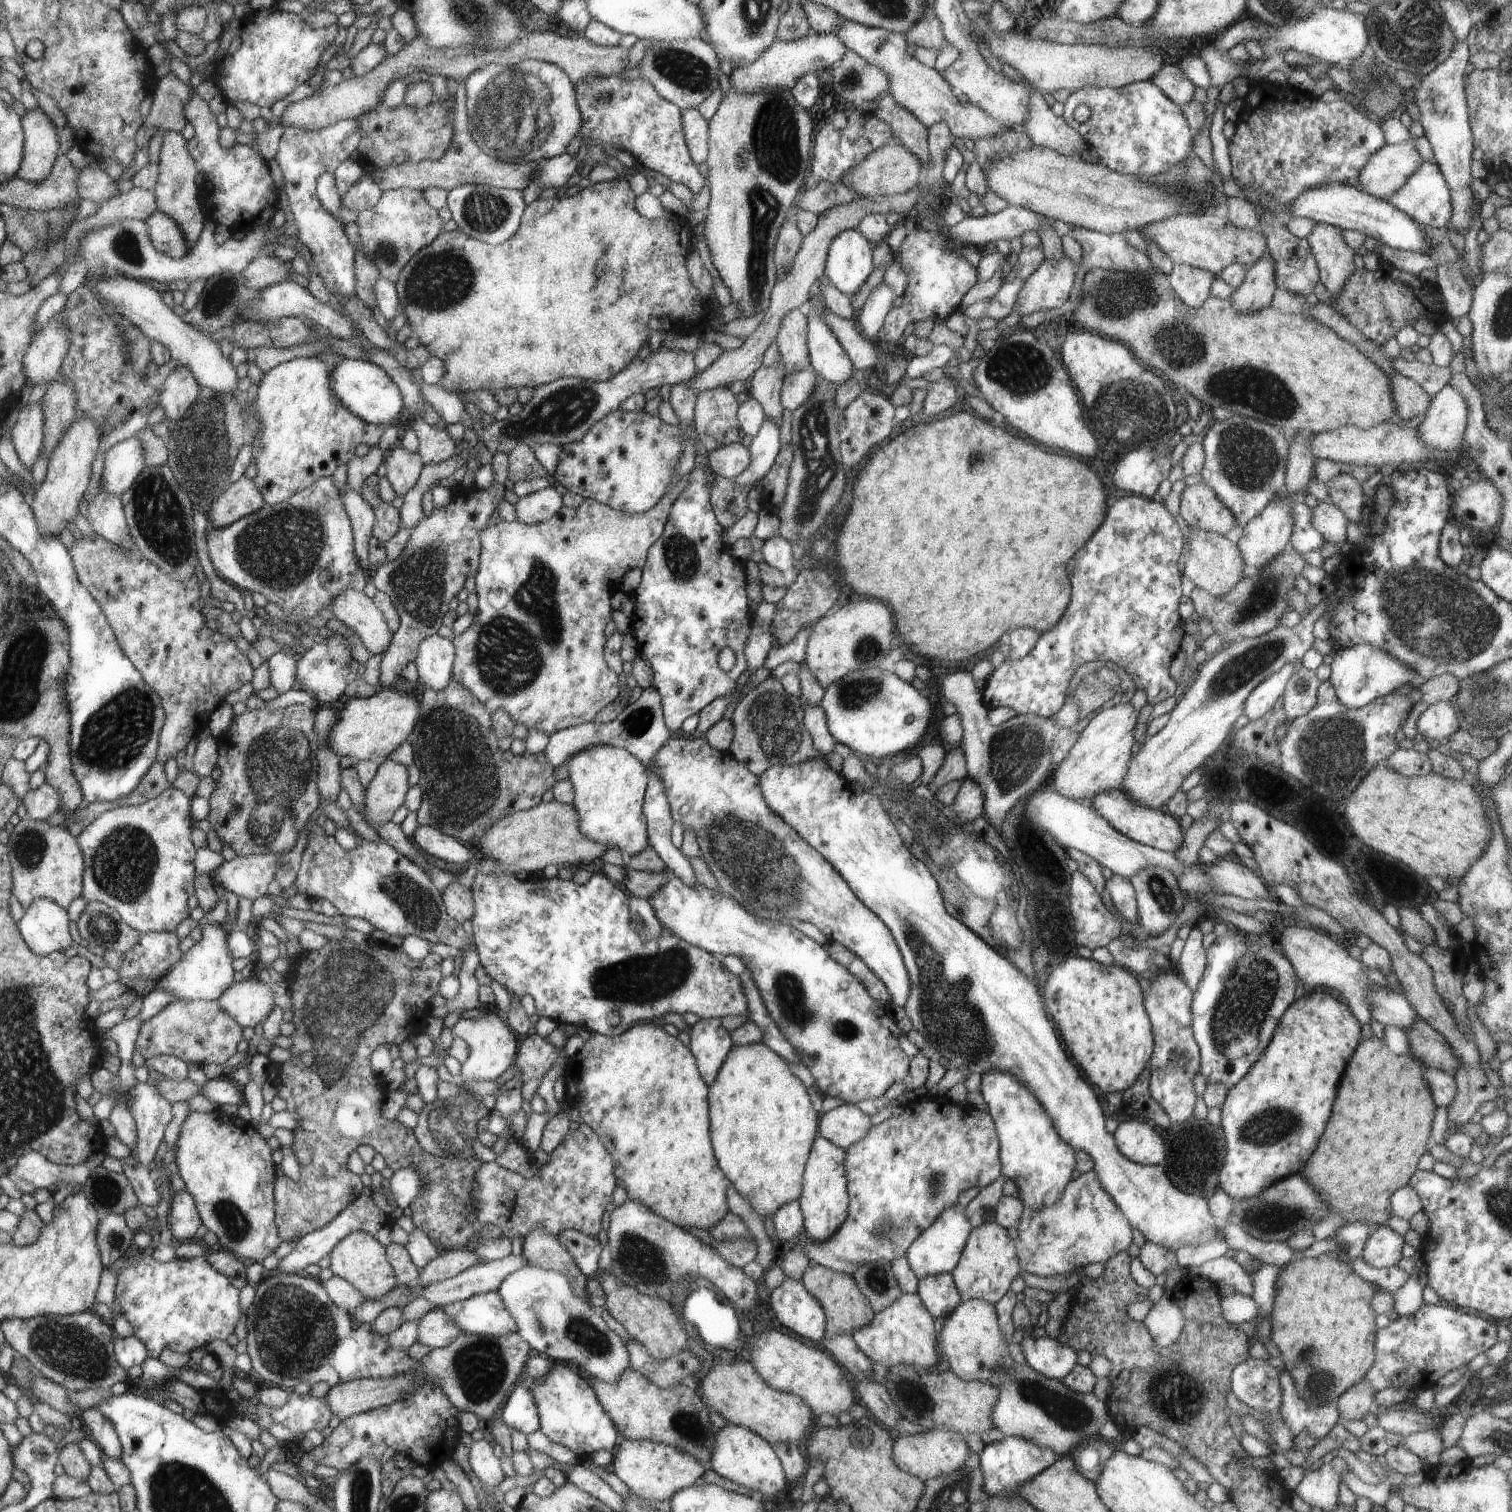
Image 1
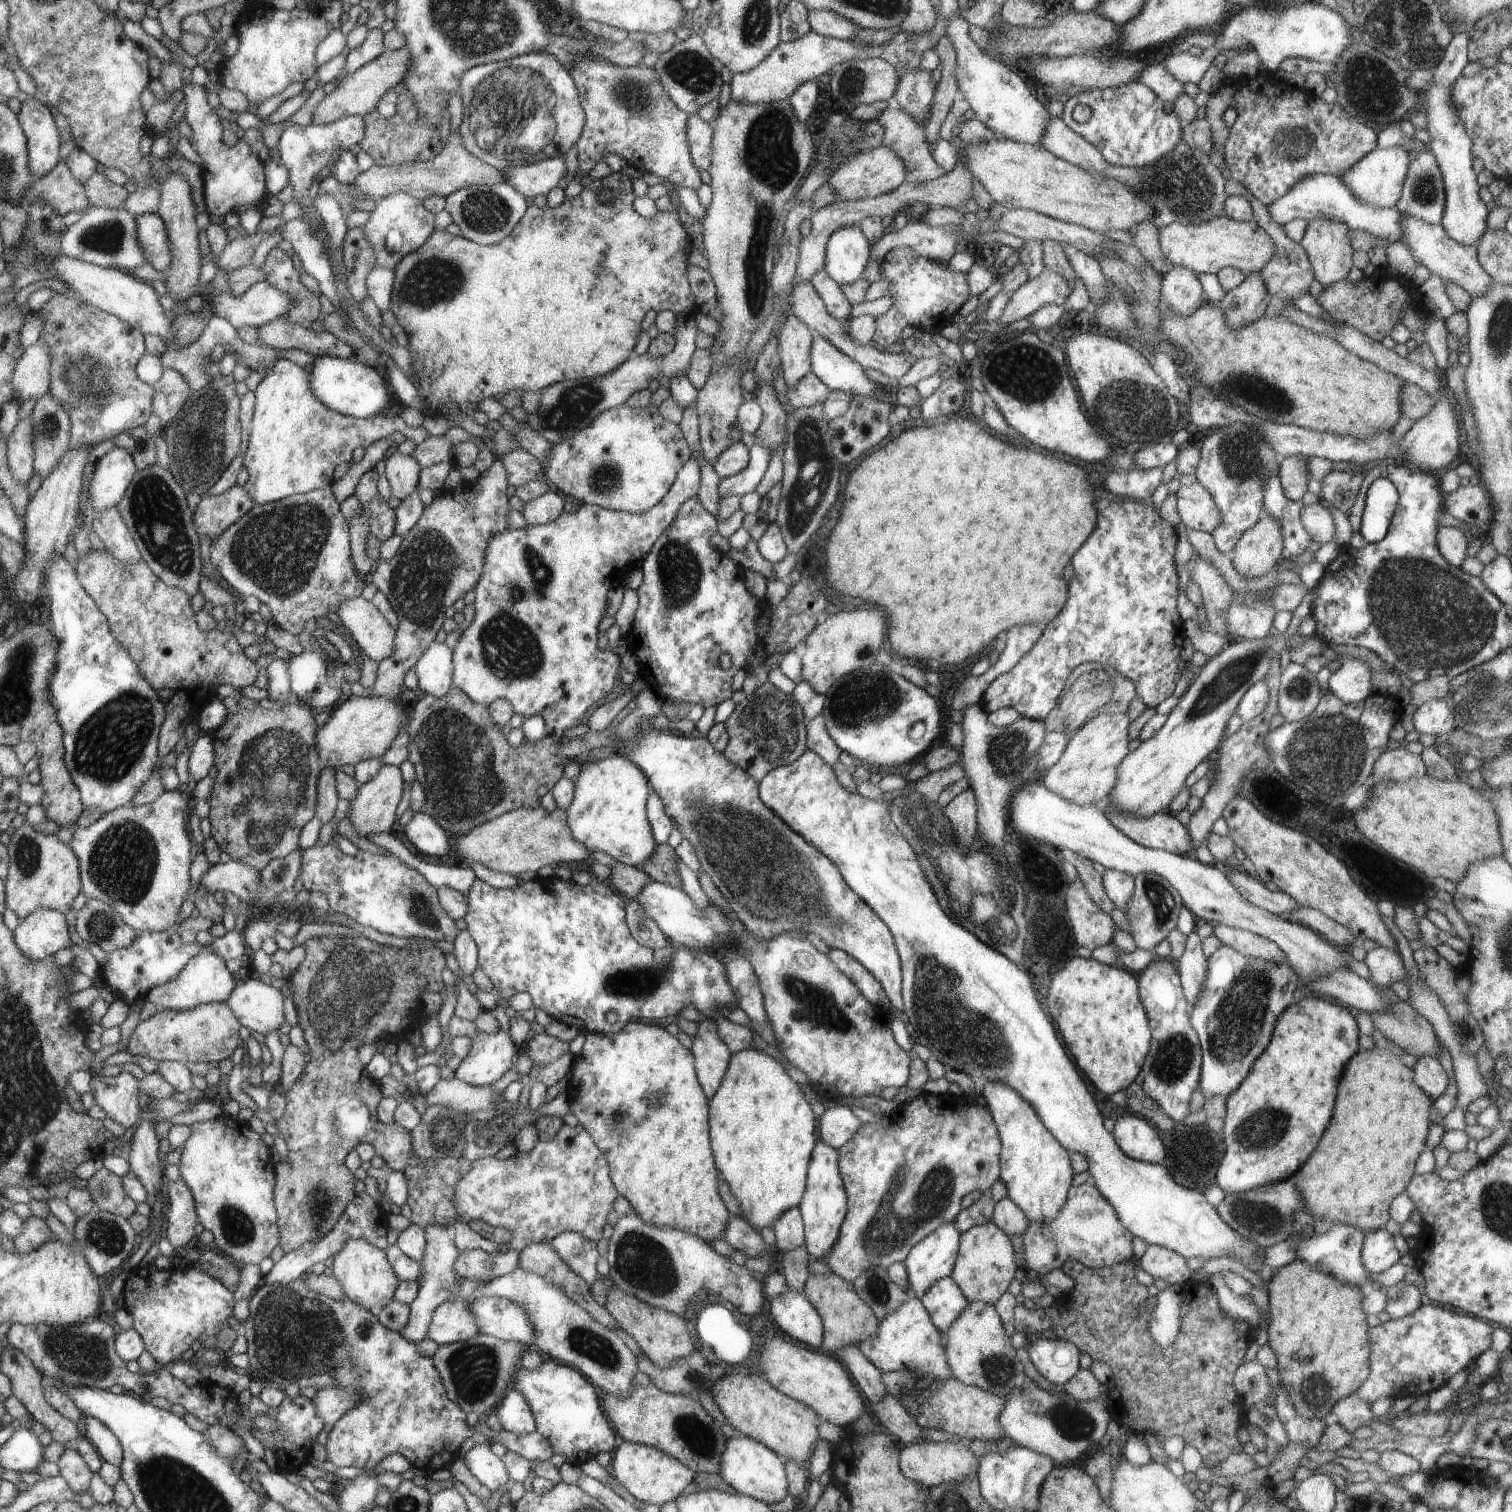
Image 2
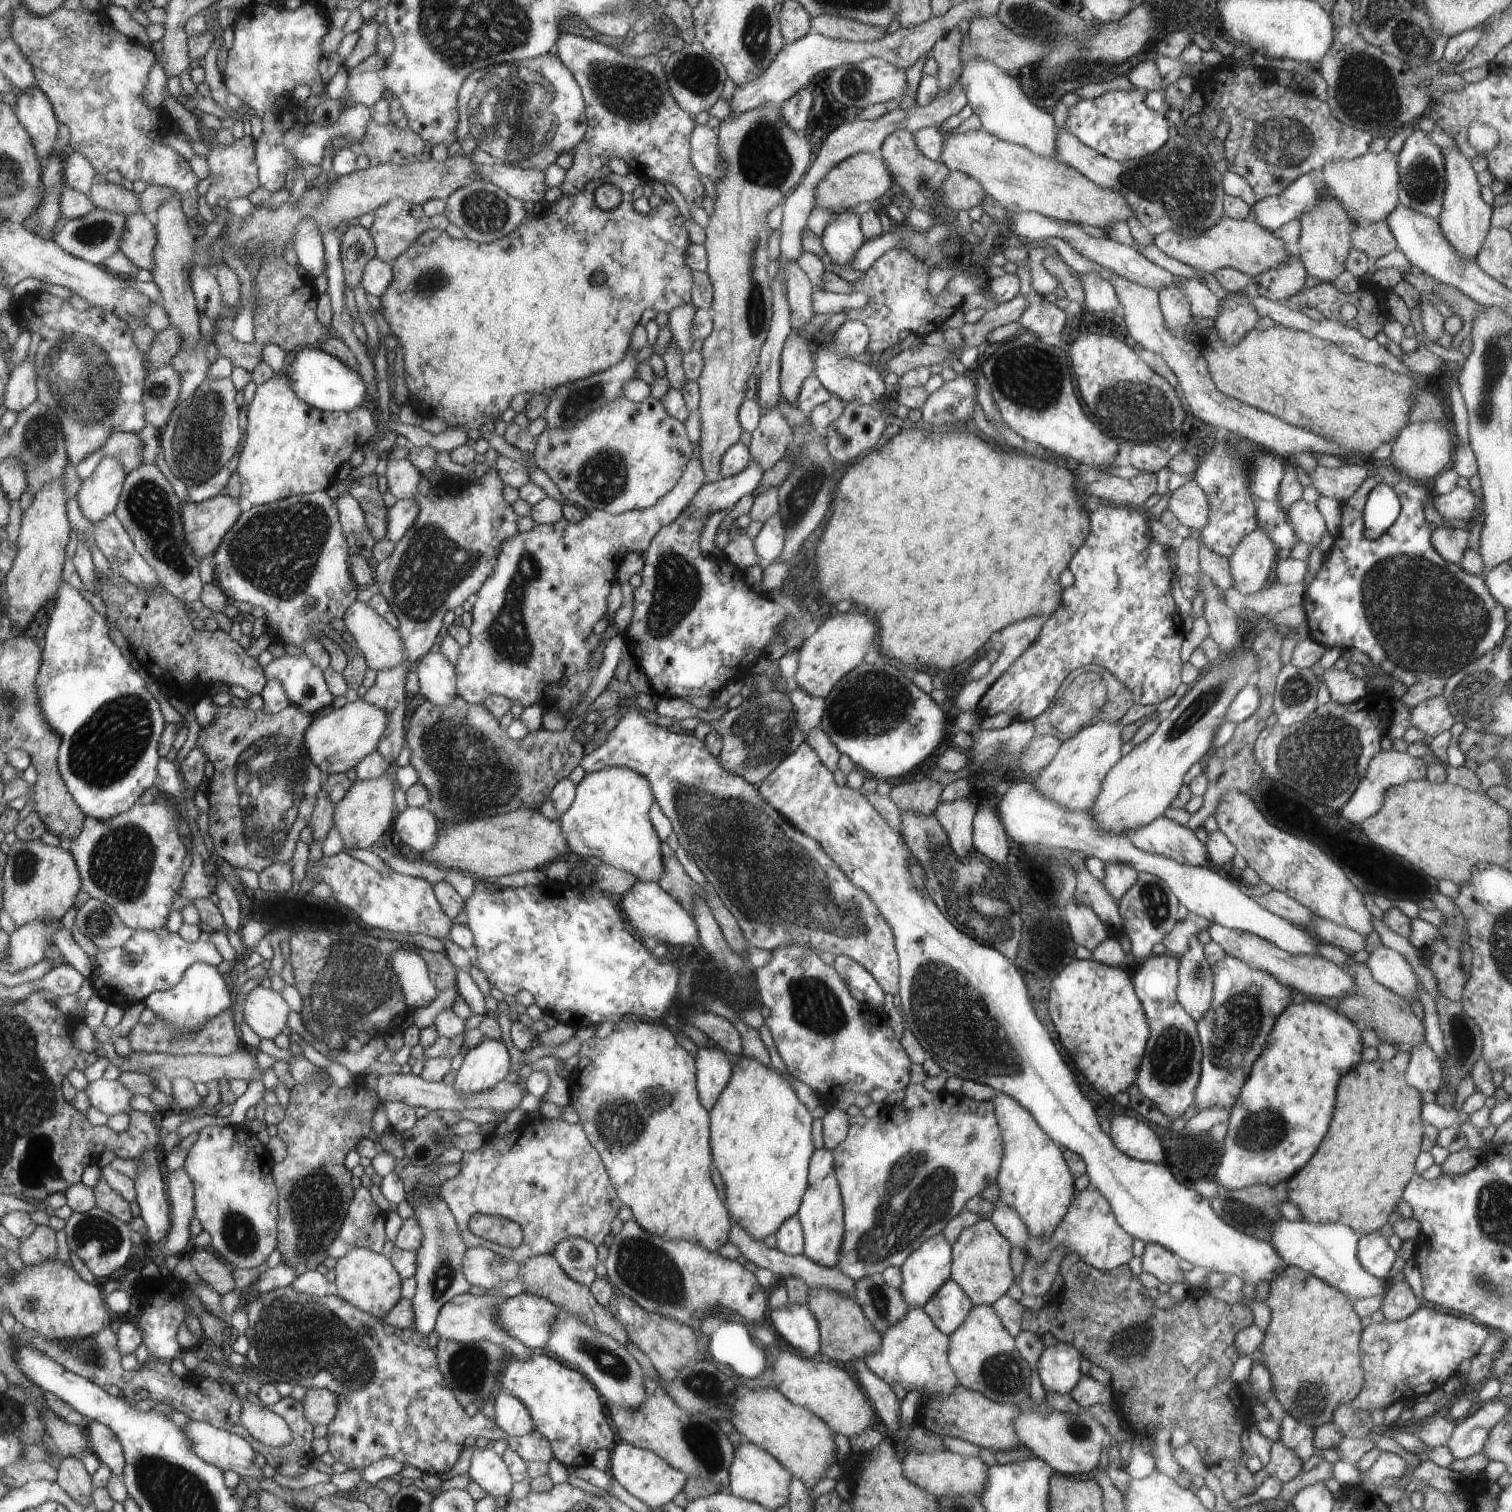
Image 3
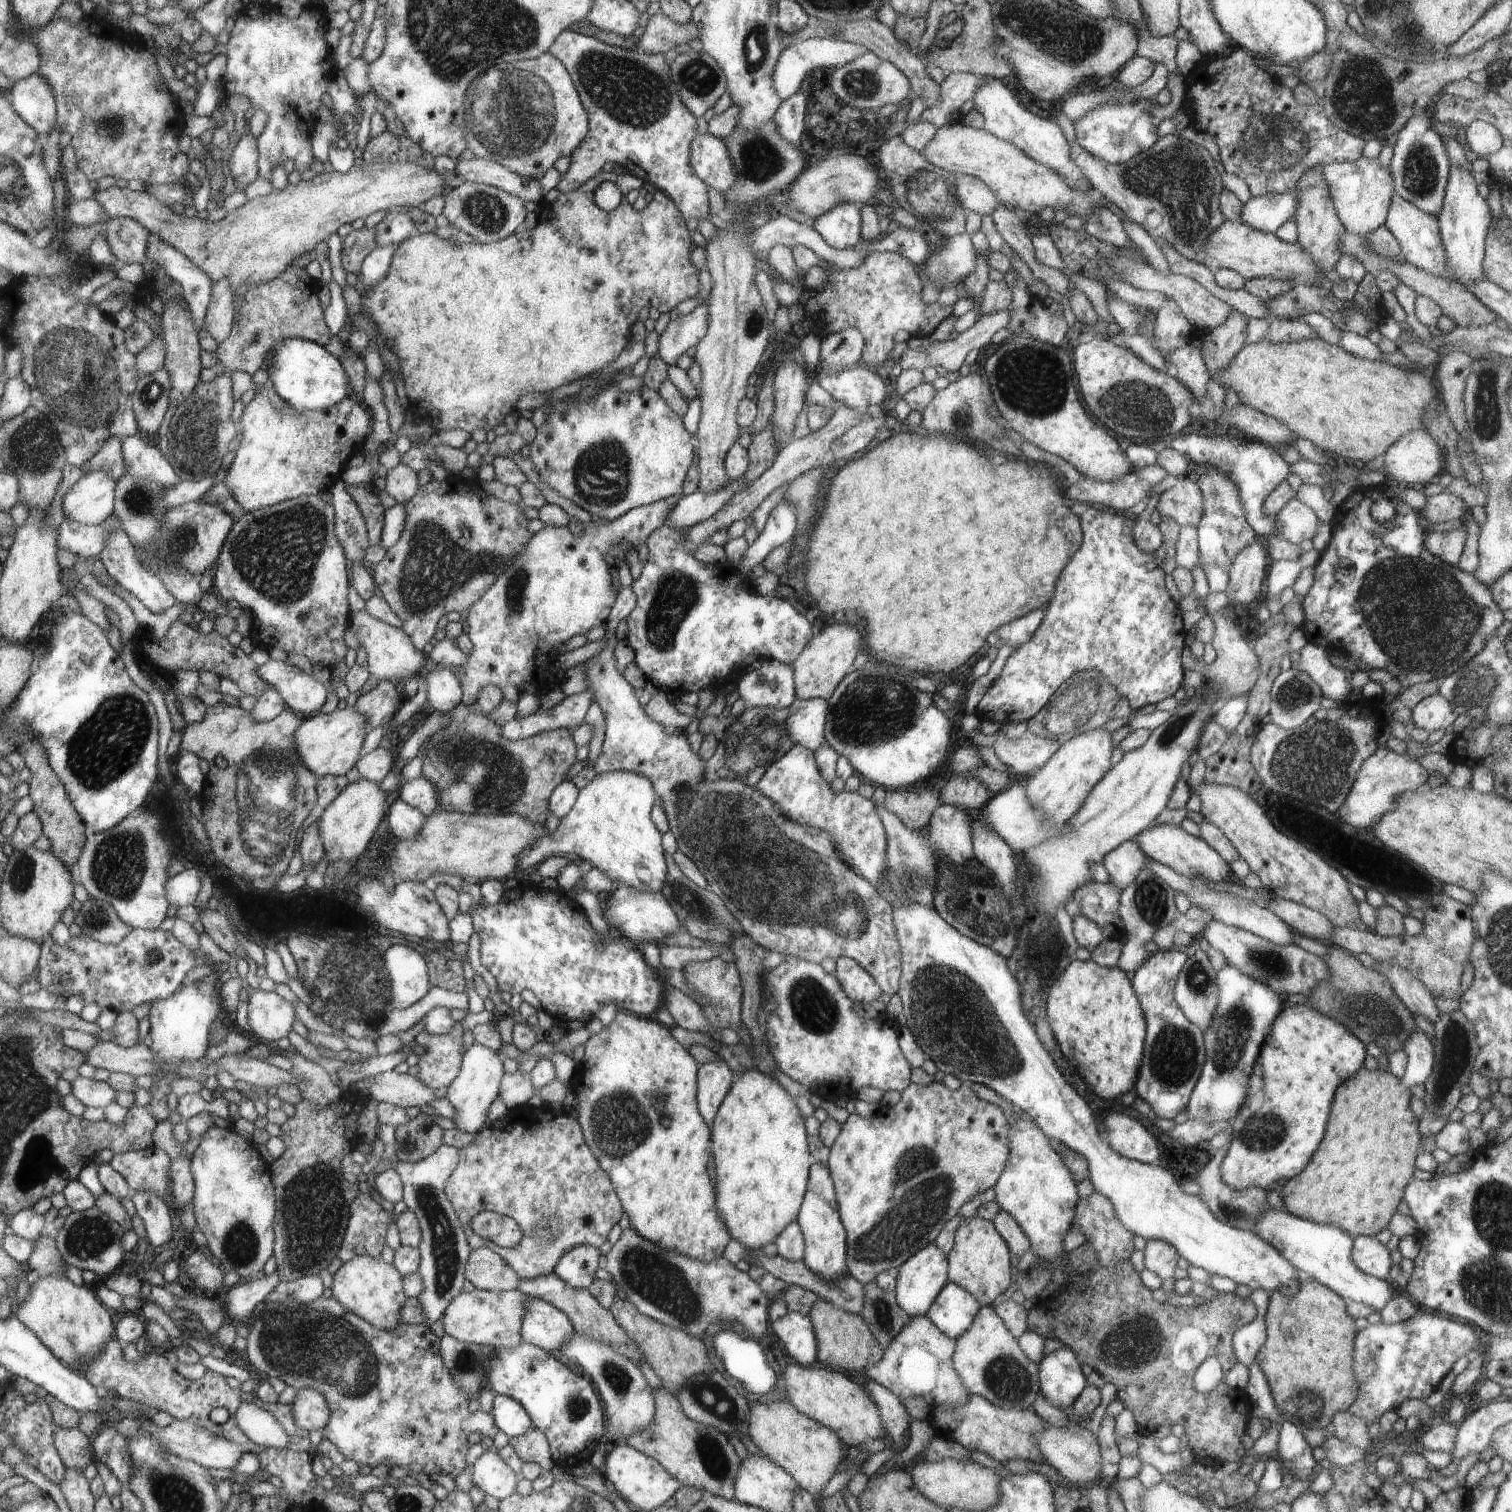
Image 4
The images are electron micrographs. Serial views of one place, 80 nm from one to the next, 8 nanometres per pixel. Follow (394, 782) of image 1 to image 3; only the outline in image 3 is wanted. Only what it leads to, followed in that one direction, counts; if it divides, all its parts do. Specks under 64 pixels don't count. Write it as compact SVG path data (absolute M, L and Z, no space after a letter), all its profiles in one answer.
M388 772L377 779L357 779L353 782L340 802L335 804L333 812L333 826L340 832L343 840L343 851L348 853L354 848L365 848L370 846L386 832L386 828L392 824L395 818L394 790L392 780L388 780Z

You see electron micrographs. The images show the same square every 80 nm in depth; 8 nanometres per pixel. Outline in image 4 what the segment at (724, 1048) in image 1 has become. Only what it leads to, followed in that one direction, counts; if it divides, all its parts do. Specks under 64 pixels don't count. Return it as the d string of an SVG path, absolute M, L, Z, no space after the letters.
M726 1062L700 1064L697 1073L697 1106L708 1126L712 1126L735 1080L736 1076Z

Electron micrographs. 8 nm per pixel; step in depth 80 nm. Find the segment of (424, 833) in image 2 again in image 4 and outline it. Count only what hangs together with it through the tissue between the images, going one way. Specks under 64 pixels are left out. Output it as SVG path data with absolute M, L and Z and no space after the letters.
M398 798L390 806L388 816L388 826L396 837L415 839L426 815Z

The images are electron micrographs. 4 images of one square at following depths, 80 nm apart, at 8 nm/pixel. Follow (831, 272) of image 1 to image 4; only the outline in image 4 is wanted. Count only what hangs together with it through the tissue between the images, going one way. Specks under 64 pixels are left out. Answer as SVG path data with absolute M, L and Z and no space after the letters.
M842 203L821 214L812 228L835 249L849 249L861 238L861 210L856 203Z

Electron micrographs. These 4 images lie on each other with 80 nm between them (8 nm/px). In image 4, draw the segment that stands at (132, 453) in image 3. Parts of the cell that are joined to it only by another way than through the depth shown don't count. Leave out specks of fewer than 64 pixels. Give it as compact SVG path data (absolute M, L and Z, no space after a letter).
M110 437L105 442L104 448L100 450L94 457L89 458L88 466L90 473L96 471L105 471L111 479L118 480L124 476L125 468L122 456L122 438Z

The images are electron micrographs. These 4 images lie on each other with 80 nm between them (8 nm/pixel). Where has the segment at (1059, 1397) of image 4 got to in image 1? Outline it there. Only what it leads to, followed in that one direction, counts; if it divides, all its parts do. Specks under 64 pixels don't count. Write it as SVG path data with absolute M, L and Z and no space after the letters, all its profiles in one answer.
M1026 1333L1022 1347L1027 1364L1046 1378L1061 1381L1078 1365L1076 1351L1068 1344L1050 1337L1034 1338Z

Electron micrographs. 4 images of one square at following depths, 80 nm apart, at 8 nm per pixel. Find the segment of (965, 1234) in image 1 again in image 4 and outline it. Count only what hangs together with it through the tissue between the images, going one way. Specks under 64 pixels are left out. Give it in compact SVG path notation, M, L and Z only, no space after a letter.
M934 1244L926 1245L897 1268L897 1281L893 1290L898 1306L910 1317L924 1316L934 1304L947 1280L946 1255Z

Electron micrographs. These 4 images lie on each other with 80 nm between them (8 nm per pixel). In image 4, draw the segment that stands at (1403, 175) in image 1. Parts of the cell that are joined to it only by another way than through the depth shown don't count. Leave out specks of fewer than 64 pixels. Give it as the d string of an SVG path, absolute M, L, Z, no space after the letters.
M1360 157L1354 162L1330 162L1323 166L1322 174L1330 188L1338 218L1346 231L1365 237L1385 224L1395 190L1391 171L1383 167L1378 159Z

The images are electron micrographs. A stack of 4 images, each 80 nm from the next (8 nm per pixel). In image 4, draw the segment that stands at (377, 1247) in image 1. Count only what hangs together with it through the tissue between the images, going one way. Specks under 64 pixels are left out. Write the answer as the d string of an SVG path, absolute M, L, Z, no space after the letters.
M358 1255L345 1262L333 1274L333 1297L350 1312L383 1331L393 1331L402 1324L401 1310L408 1295L405 1293L404 1276L396 1267L382 1259Z

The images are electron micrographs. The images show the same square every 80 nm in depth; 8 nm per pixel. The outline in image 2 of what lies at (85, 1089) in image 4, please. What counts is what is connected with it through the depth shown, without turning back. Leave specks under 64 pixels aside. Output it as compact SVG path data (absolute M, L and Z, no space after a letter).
M128 1072L117 1077L92 1074L90 1090L92 1096L108 1118L118 1122L126 1131L126 1136L134 1130L140 1119L139 1088L137 1078Z

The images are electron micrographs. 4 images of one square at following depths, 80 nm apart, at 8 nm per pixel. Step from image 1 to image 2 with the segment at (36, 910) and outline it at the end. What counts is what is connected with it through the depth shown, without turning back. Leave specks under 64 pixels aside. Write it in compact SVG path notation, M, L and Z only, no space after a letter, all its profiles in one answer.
M36 909L12 932L14 943L34 961L50 957L71 943L66 917L54 909Z

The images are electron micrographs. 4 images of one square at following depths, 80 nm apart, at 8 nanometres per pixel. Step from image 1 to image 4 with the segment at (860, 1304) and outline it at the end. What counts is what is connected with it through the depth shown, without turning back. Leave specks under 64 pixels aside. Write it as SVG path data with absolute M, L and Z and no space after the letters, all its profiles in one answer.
M820 1299L812 1306L809 1318L818 1339L819 1364L848 1373L862 1372L882 1360L884 1350L861 1315L850 1314L831 1302Z

